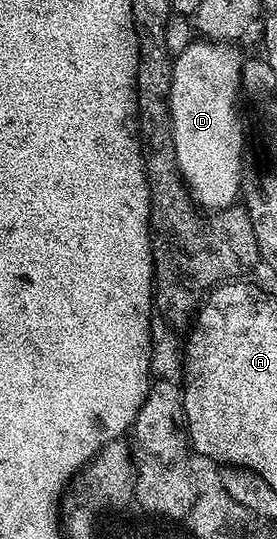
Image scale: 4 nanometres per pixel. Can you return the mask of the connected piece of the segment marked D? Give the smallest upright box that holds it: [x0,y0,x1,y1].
[168,38,246,210]

